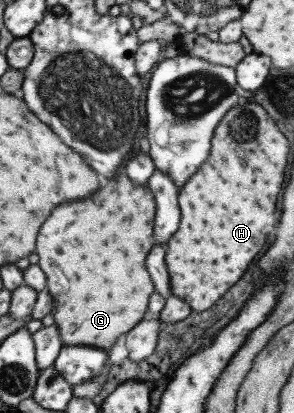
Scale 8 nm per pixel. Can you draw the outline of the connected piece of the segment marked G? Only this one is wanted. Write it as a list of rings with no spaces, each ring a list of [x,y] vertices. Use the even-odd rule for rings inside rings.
[[[120,174],[116,180],[108,180],[96,196],[60,204],[48,224],[44,224],[36,252],[40,254],[40,266],[48,274],[48,288],[55,298],[53,316],[65,345],[86,345],[108,351],[122,334],[128,334],[144,320],[150,296],[154,294],[154,282],[146,268],[148,254],[154,246],[154,196],[148,185],[138,186],[128,174]]]

